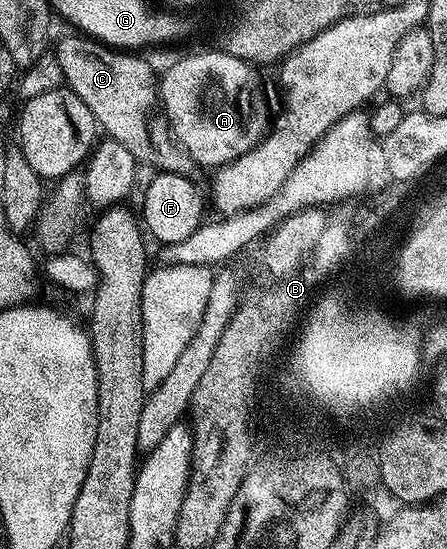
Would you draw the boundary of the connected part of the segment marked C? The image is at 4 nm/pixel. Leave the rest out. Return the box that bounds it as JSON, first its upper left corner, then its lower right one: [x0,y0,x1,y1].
[56,33,200,180]

